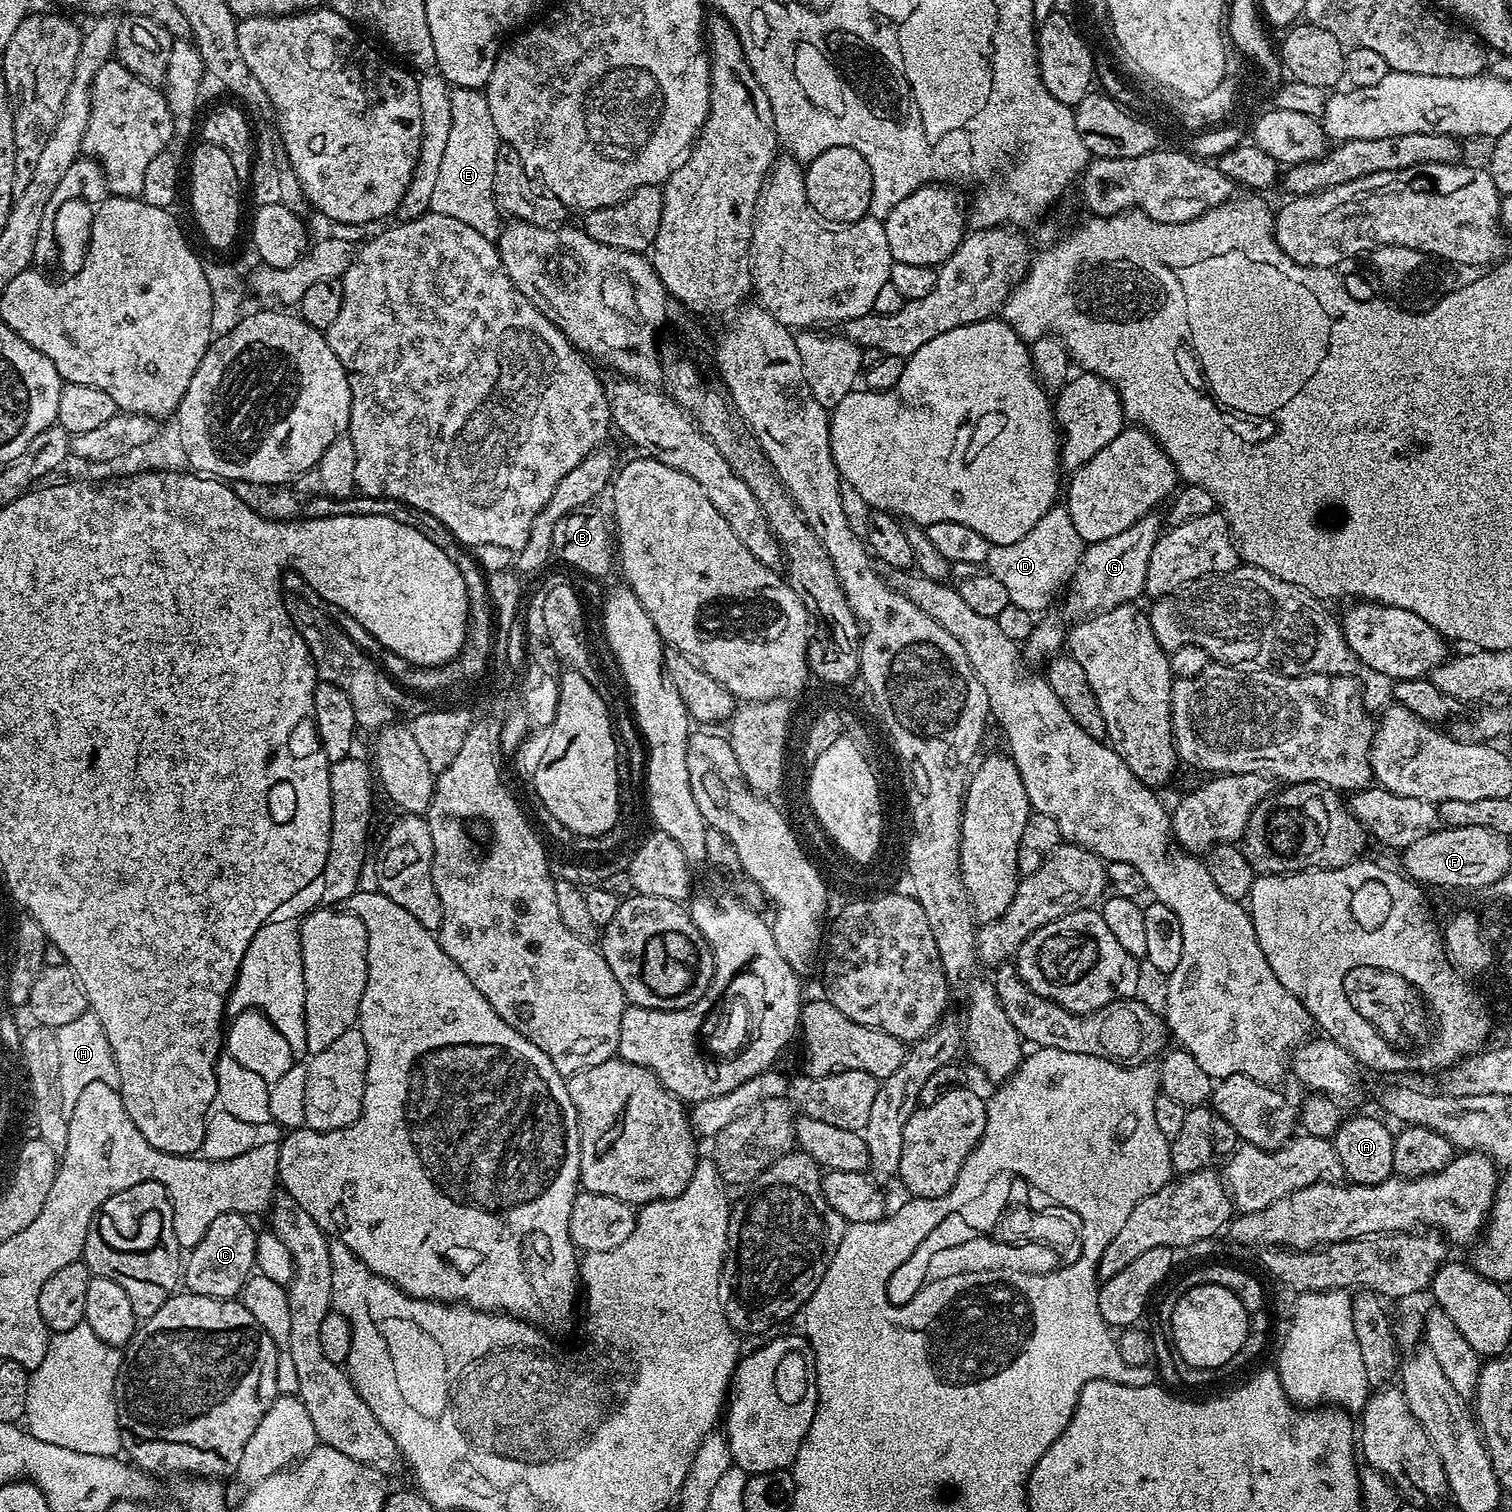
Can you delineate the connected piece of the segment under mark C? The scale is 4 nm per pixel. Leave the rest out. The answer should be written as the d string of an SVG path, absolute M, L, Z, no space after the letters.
M242 1212L218 1214L210 1222L202 1242L187 1253L182 1264L182 1284L185 1289L206 1298L235 1300L241 1295L248 1277L254 1272L256 1264L256 1232L247 1215Z

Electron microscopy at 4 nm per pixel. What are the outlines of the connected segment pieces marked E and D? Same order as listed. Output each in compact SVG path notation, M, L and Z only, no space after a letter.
M453 87L449 94L450 131L445 155L438 170L437 183L429 211L446 214L472 226L484 237L494 240L501 230L500 212L493 194L494 172L500 139L490 115L487 95L475 88Z
M1054 506L1038 522L1026 538L1010 542L1010 546L991 545L988 550L986 571L1002 586L1006 586L1009 604L1022 606L1022 610L1039 614L1048 604L1048 599L1056 592L1060 583L1067 581L1076 570L1076 565L1084 557L1086 543L1079 536L1071 522L1068 509Z

